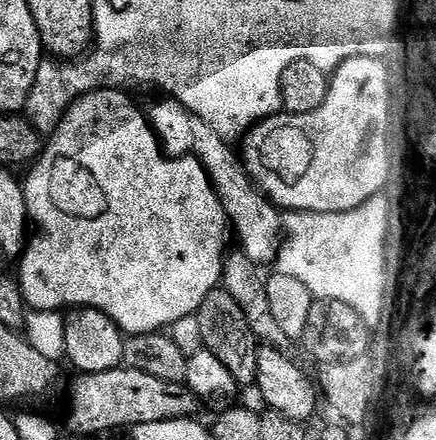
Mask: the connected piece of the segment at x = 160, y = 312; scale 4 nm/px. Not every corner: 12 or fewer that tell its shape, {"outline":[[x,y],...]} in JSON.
{"outline":[[129,92],[24,177],[31,310],[156,333],[219,288],[226,212]]}

